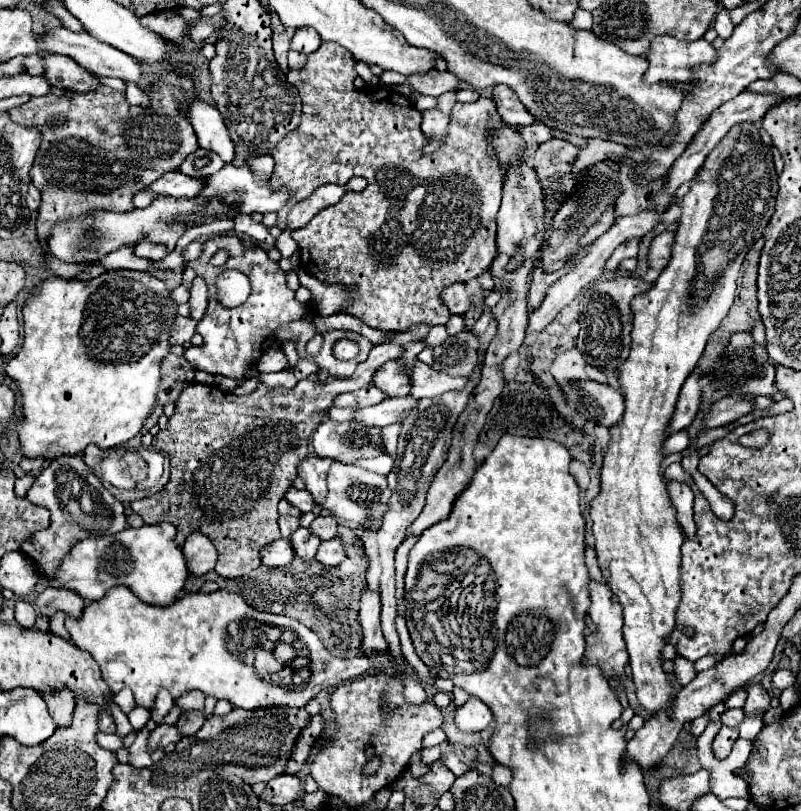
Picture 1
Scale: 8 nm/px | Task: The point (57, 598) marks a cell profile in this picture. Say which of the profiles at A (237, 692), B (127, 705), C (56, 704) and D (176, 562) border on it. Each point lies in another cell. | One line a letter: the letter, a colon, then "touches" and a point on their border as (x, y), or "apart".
A: touches (80, 614)
B: apart
C: apart
D: touches (71, 590)

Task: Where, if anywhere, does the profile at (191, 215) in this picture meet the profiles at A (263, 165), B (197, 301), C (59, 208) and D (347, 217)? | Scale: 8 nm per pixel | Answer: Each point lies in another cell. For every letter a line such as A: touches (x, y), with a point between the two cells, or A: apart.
A: touches (255, 173)
B: apart
C: touches (82, 218)
D: touches (279, 187)

